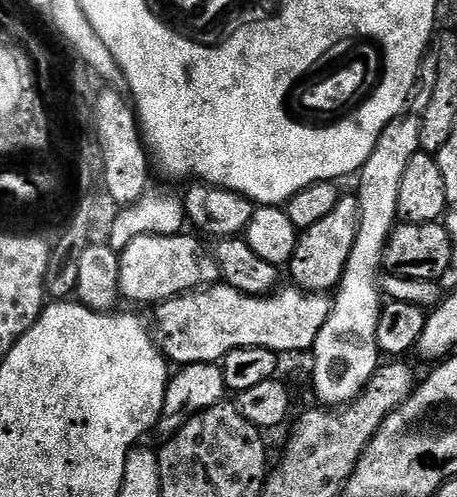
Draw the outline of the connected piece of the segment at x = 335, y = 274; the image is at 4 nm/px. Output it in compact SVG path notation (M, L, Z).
M343 193L338 203L324 220L312 224L312 228L301 231L296 244L296 252L288 263L288 274L294 277L293 285L299 290L312 294L326 294L337 291L344 276L344 268L348 264L348 256L352 256L352 248L356 244L356 232L360 224L360 204L353 193Z

